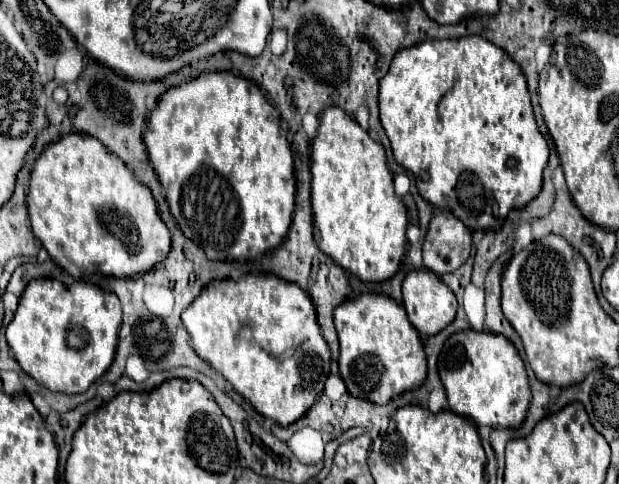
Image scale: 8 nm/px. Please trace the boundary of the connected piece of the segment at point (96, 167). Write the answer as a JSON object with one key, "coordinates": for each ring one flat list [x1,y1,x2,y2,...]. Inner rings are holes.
{"coordinates":[[68,133,46,145,34,163,26,199,34,235,42,241,56,265,60,265,74,279,90,273,134,277,136,273,150,271,154,265,164,261,170,251,170,231,160,219,150,189,136,181,126,165,116,155,108,153,96,137,88,137,86,133]]}

